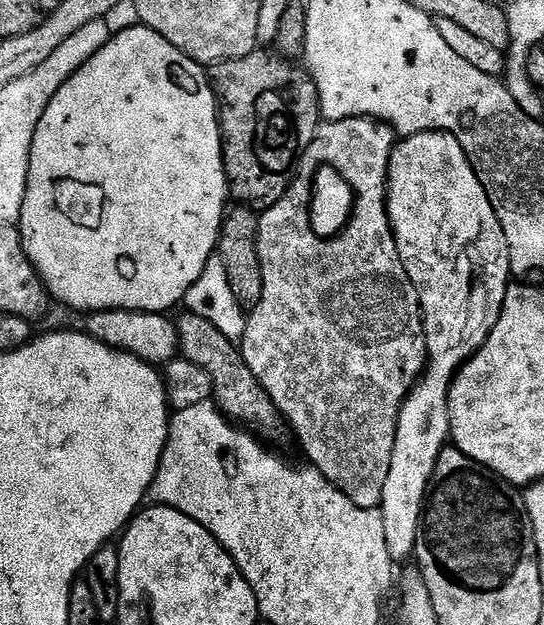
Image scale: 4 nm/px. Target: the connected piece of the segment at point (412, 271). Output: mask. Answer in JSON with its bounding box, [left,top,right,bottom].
[380,131,512,561]

